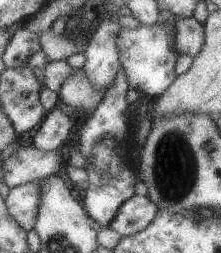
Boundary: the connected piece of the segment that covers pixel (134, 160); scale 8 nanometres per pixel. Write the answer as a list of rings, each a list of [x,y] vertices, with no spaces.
[[[123,67],[117,70],[115,82],[105,90],[105,96],[99,106],[90,113],[89,118],[80,130],[78,141],[79,150],[86,158],[85,171],[88,174],[89,185],[85,192],[83,204],[89,216],[99,224],[108,226],[117,216],[119,208],[132,196],[135,196],[135,184],[144,182],[141,178],[141,152],[144,146],[139,147],[136,137],[131,137],[127,111],[127,90],[130,86]]]

